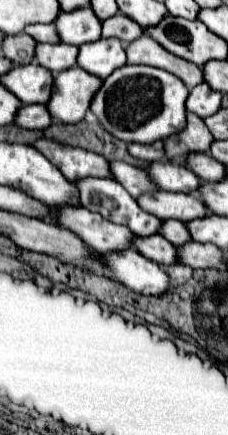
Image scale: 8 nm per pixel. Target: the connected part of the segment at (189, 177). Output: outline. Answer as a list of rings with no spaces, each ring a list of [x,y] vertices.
[[[156,161],[144,169],[160,185],[160,189],[166,189],[166,191],[192,193],[192,191],[198,191],[198,187],[202,185],[202,181],[188,167],[182,167],[182,165]]]

